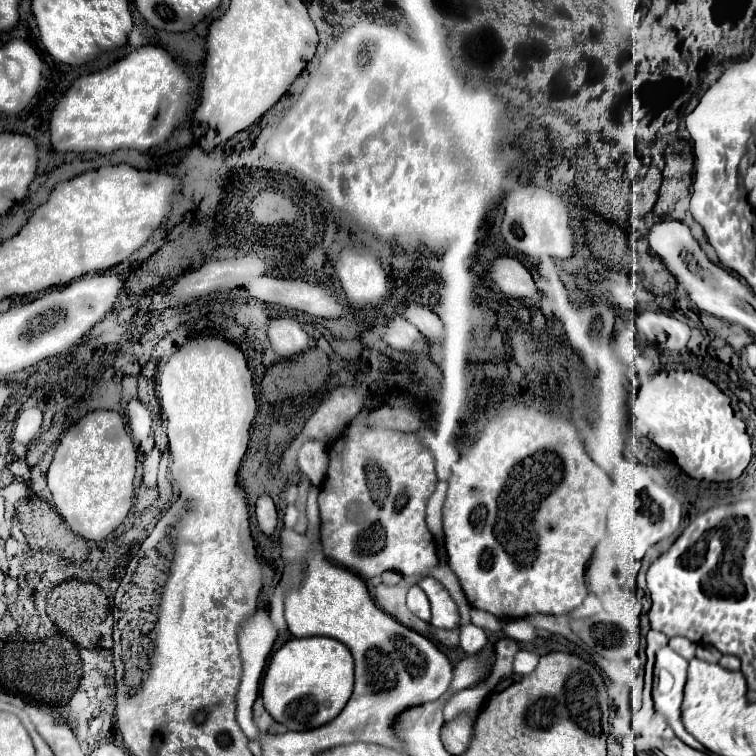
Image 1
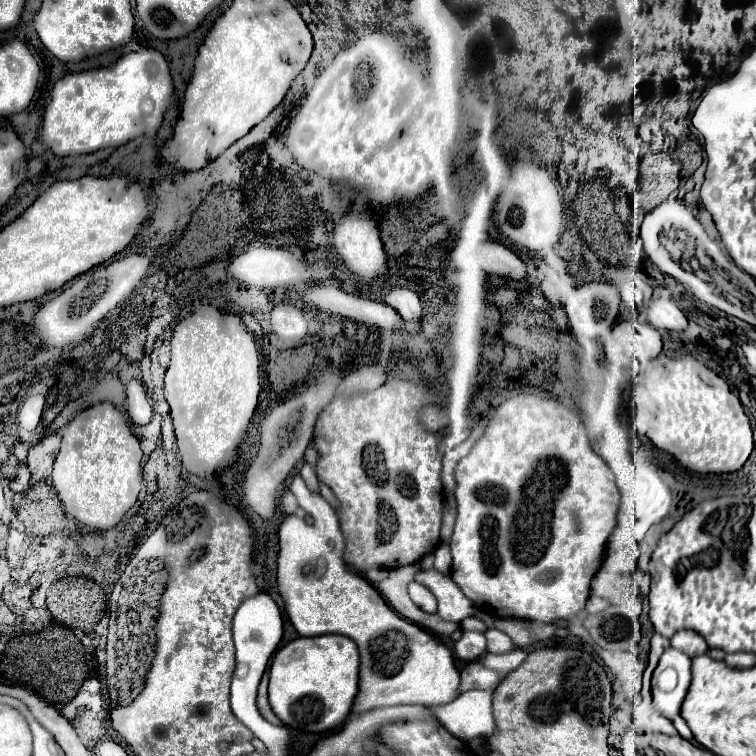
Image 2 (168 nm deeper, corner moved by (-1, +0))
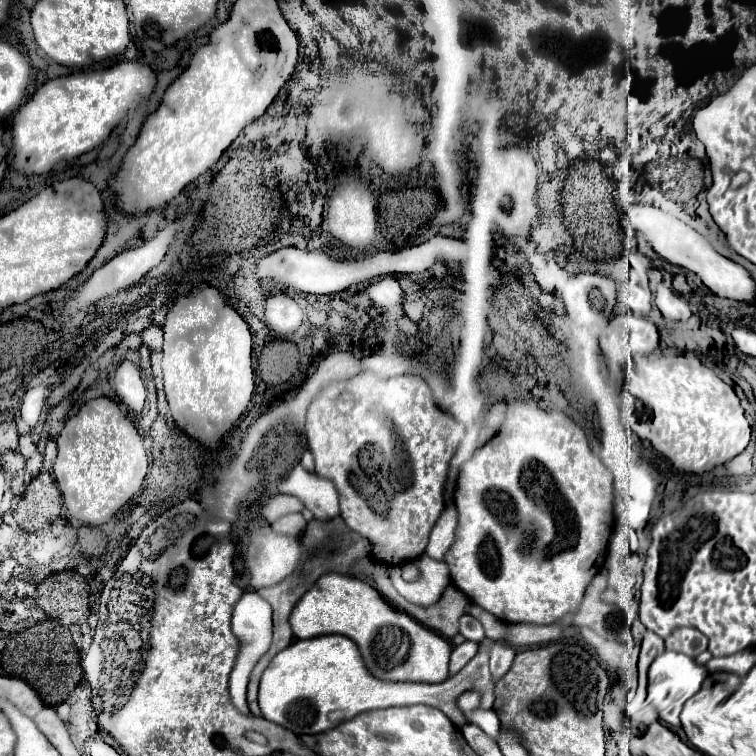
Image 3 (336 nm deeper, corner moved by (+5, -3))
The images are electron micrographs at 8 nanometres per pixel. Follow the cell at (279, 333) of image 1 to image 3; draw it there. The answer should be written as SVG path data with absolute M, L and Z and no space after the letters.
M284 293L268 297L264 303L264 323L280 339L288 339L302 325L302 317L300 305Z

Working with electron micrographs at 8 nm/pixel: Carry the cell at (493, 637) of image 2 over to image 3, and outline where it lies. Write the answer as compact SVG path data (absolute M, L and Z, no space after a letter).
M322 635L306 641L294 641L290 647L280 651L260 679L258 703L264 719L278 723L290 729L296 735L314 735L328 729L334 729L346 719L356 717L358 713L386 707L404 707L404 705L430 705L444 711L456 727L466 725L464 715L456 709L456 699L464 691L476 691L482 695L482 709L490 709L494 703L492 679L488 671L492 639L480 643L476 657L460 669L460 673L448 677L440 685L428 683L388 683L372 677L360 657L360 651L354 641L344 635Z

